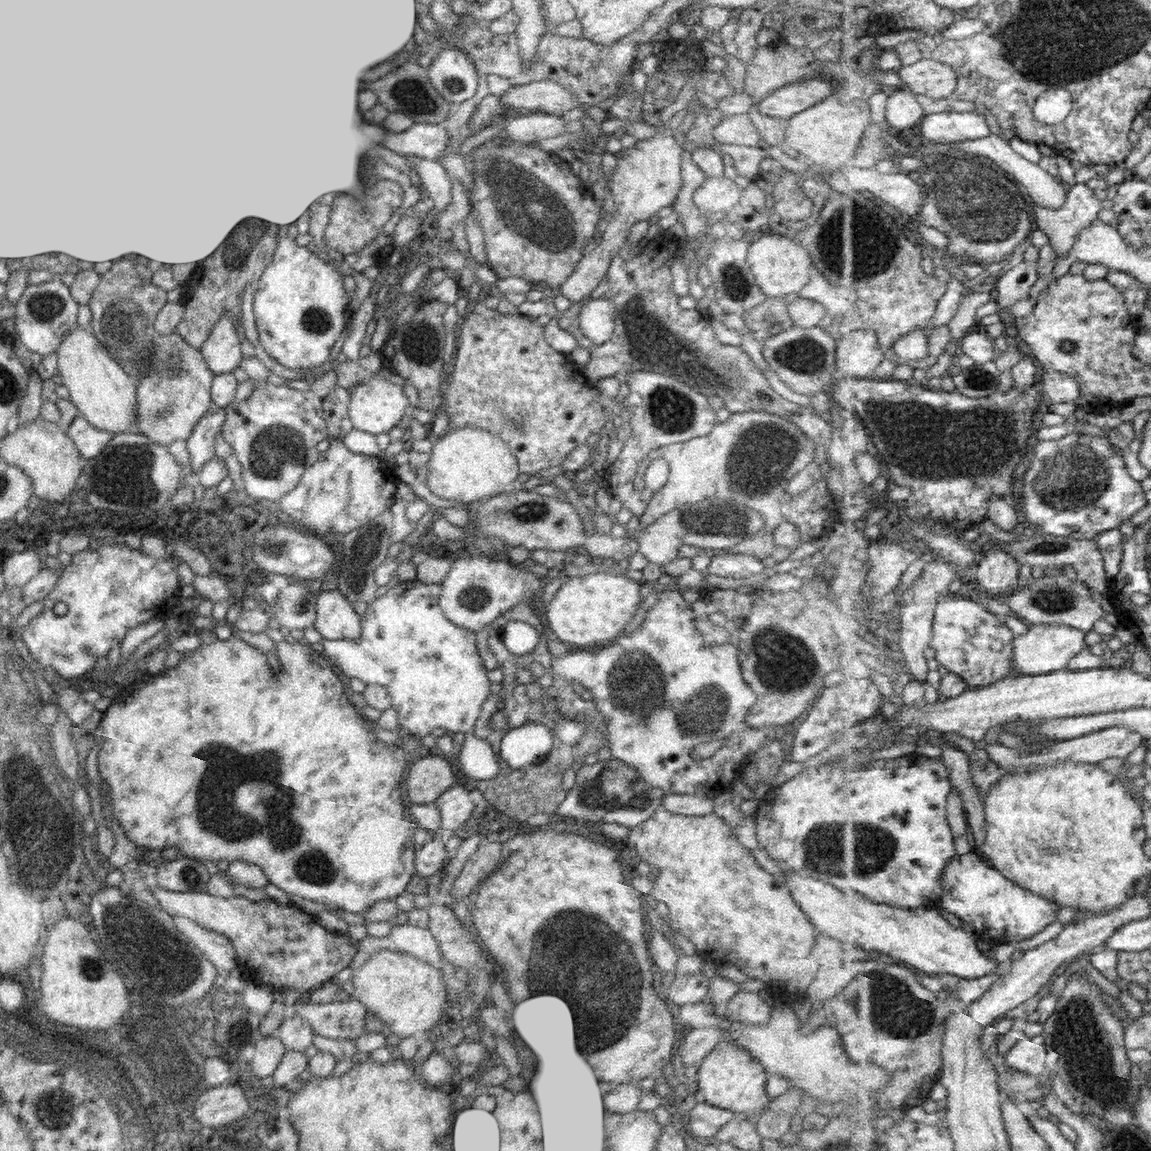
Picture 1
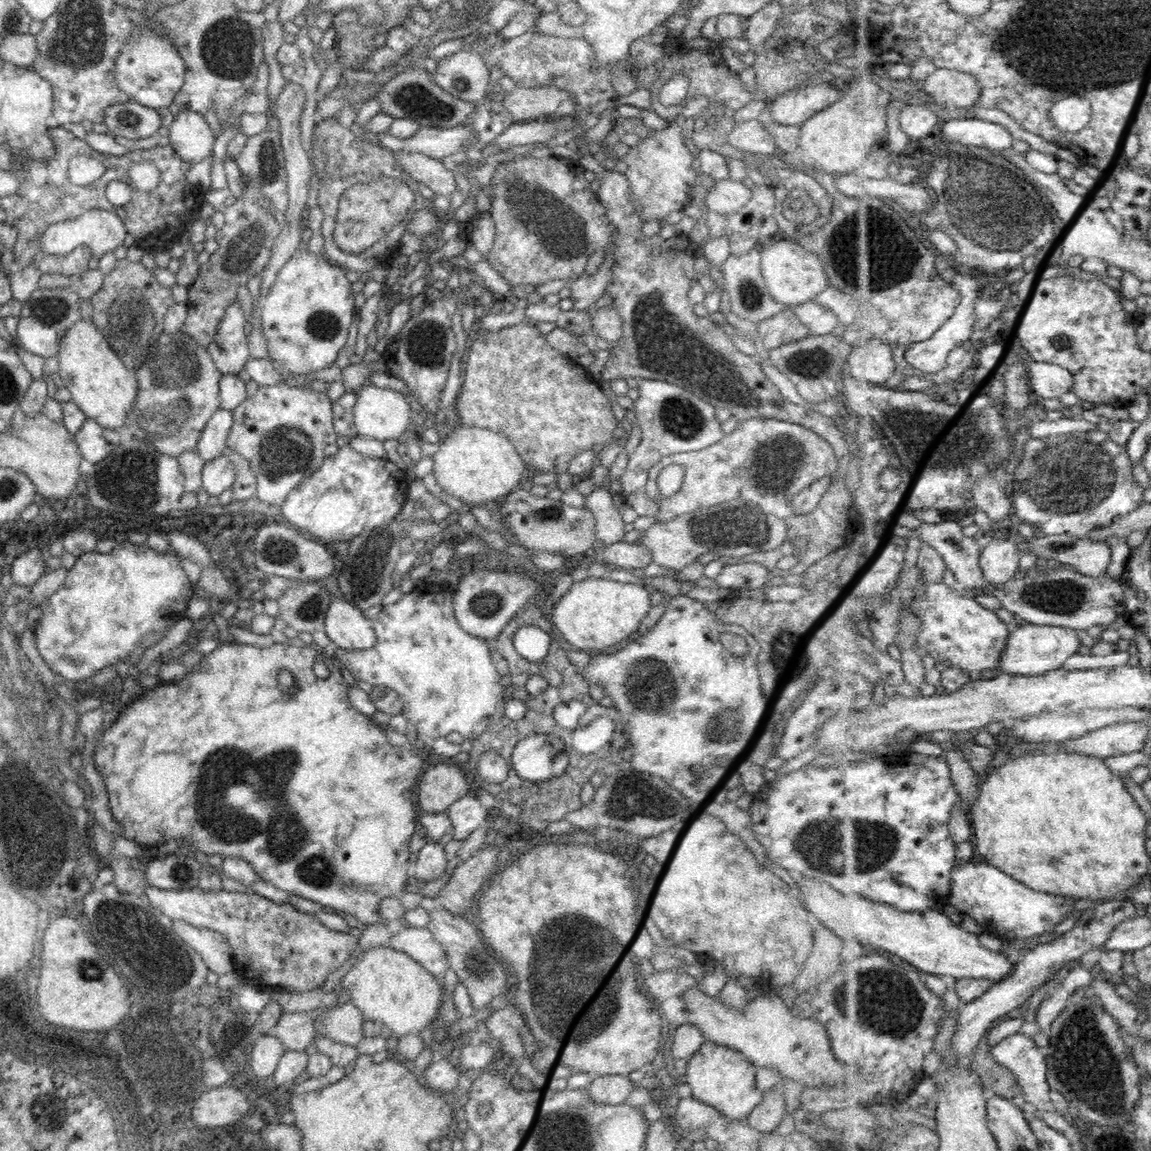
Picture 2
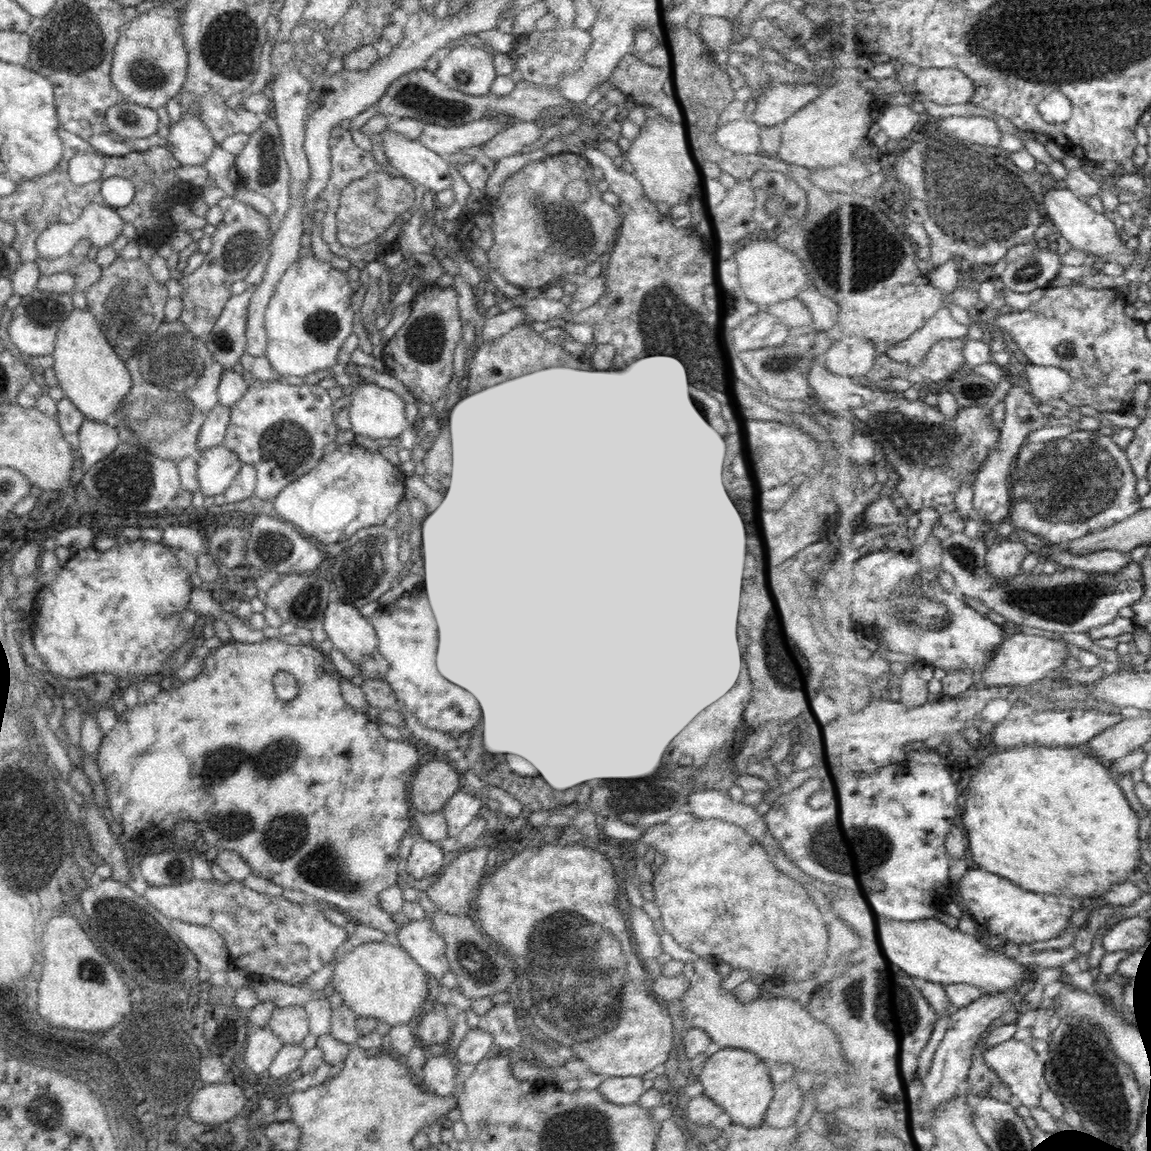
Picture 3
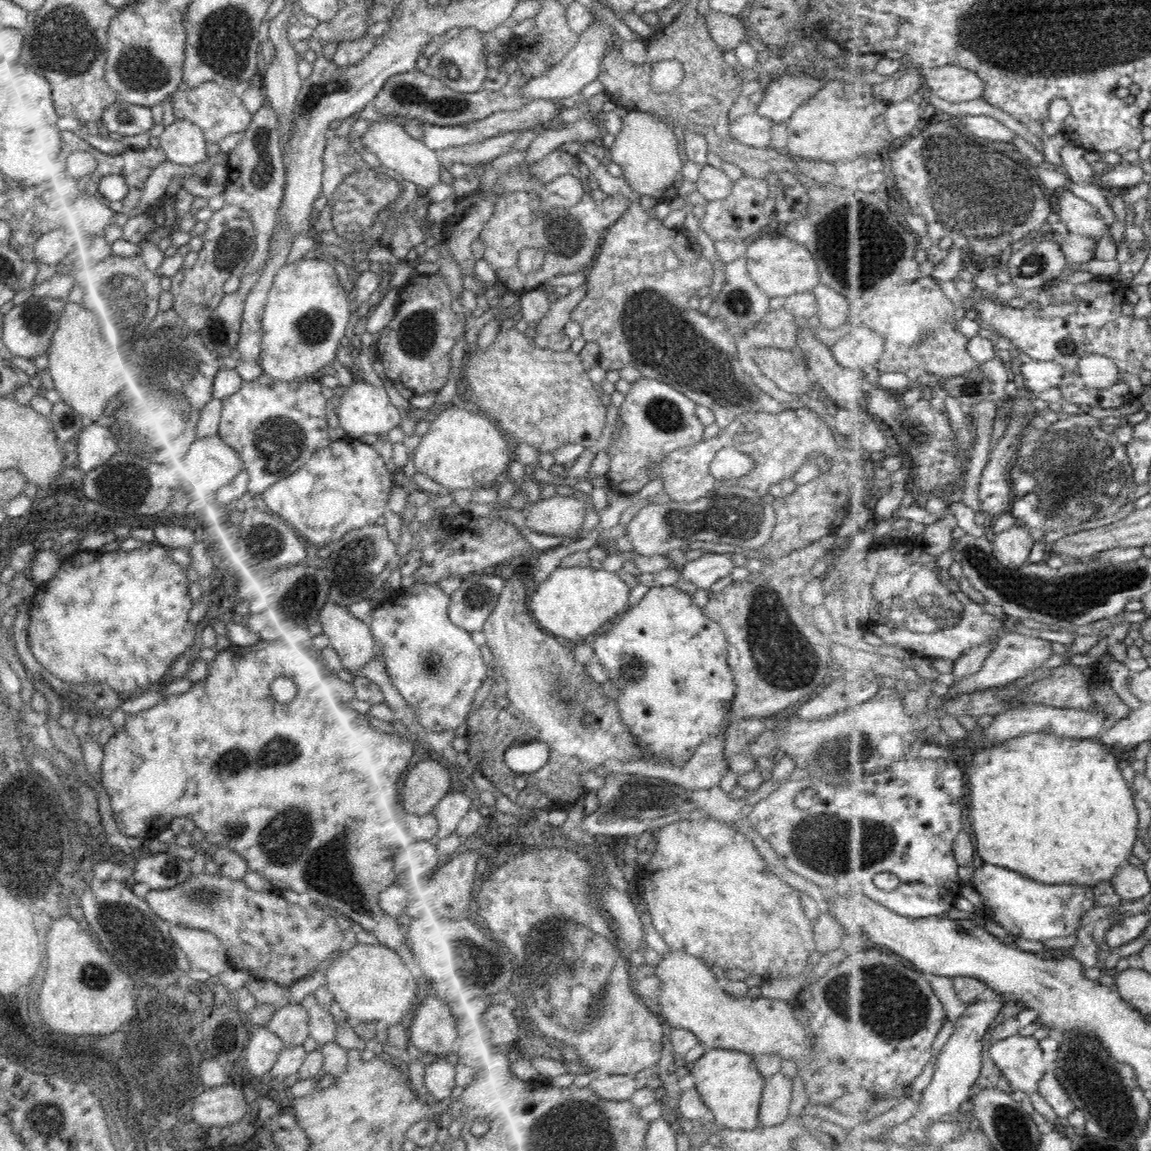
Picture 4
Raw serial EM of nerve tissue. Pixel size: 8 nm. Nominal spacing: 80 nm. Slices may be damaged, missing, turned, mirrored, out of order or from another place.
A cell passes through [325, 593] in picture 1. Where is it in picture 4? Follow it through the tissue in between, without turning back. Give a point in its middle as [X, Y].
[352, 640]

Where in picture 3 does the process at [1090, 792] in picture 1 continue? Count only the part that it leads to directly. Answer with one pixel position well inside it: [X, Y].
[1052, 820]

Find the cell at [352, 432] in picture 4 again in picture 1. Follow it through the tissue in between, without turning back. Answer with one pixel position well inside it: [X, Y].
[374, 407]

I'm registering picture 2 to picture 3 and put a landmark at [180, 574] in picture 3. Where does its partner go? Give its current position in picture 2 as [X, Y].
[180, 575]

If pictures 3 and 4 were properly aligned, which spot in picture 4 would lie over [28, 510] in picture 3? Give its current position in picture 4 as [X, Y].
[29, 513]

